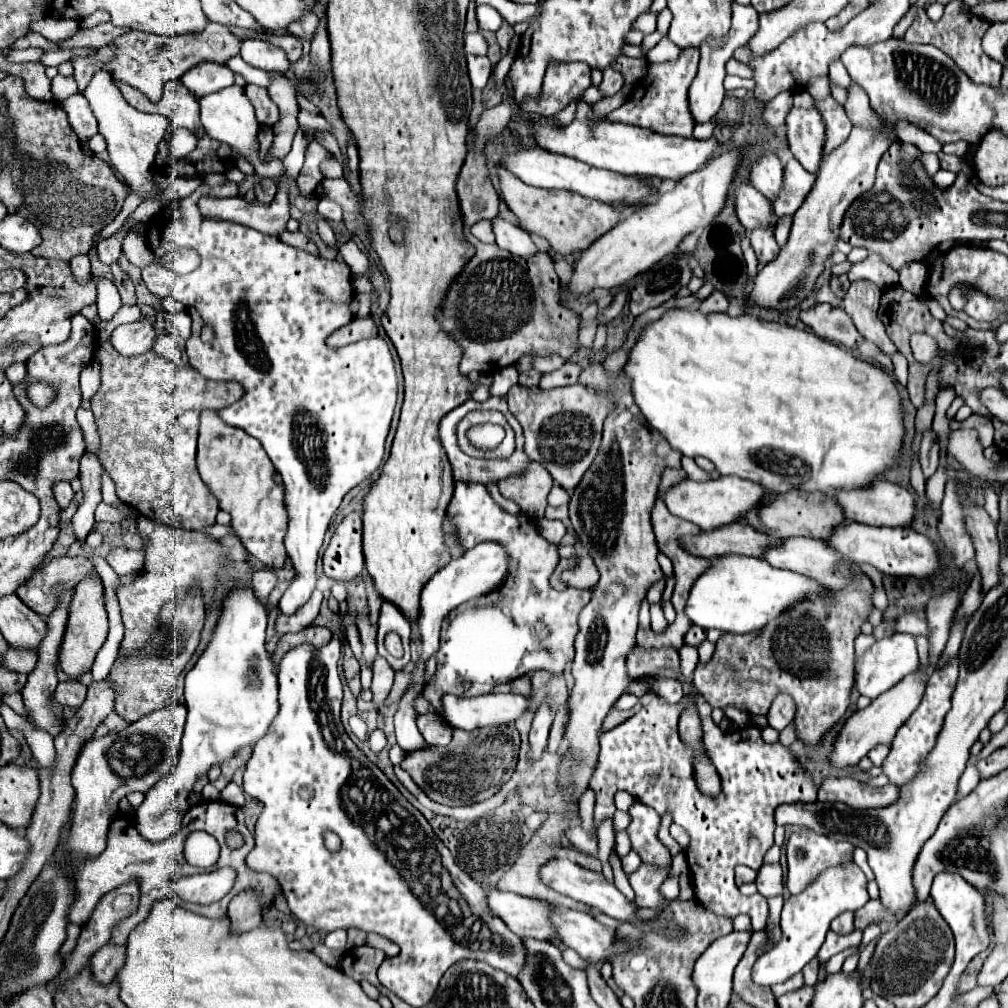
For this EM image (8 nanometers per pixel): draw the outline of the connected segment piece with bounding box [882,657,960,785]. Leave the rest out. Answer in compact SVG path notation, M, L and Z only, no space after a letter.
M950 657L946 661L946 665L942 669L938 669L938 673L934 673L934 677L930 677L926 693L922 697L922 703L918 705L918 709L908 717L908 721L898 729L890 755L886 757L882 769L888 775L888 779L894 785L902 785L906 781L910 781L910 777L914 777L914 773L918 773L918 763L926 757L926 751L930 751L934 747L934 741L942 729L944 717L950 711L950 699L952 693L956 689L956 679L958 679L958 657Z

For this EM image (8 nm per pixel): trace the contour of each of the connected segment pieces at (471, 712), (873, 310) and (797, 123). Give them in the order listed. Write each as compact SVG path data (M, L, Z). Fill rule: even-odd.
M488 693L478 697L442 697L442 717L450 727L478 729L486 725L502 725L516 721L528 707L524 695L516 693Z
M866 279L852 281L848 293L844 295L842 309L852 317L858 333L864 339L872 341L884 355L892 357L894 353L898 353L898 349L886 335L884 323L876 317L880 295L882 291L874 281L866 281Z
M808 91L794 95L794 107L786 117L786 127L790 151L804 165L804 169L816 173L822 155L824 125Z

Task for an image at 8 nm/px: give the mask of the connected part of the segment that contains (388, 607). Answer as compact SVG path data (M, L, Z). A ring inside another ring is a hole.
M384 601L378 619L378 630L376 637L377 652L388 659L388 663L394 667L394 669L402 669L406 663L408 663L408 639L410 639L410 629L408 629L408 621L404 619L404 615L389 601ZM388 631L396 631L400 637L402 637L402 643L404 643L404 657L402 659L394 659L386 647L384 647L384 635Z

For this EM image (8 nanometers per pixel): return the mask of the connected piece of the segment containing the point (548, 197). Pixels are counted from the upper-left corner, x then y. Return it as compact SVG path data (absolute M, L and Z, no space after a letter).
M498 167L498 179L500 179L500 195L502 201L508 205L508 209L518 217L520 227L528 233L536 233L550 241L552 249L568 255L574 249L586 249L590 247L600 235L610 231L616 223L622 221L622 215L612 209L606 203L582 197L574 191L562 191L562 189L540 189L530 187L512 173L506 173L506 169Z

